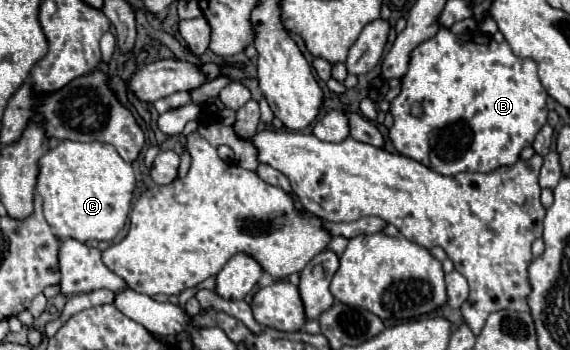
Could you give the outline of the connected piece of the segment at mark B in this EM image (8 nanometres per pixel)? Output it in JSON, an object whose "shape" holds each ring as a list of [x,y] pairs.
{"shape":[[[439,29],[439,33],[431,39],[431,41],[425,41],[423,45],[419,45],[413,53],[411,53],[411,65],[409,65],[409,71],[407,75],[403,77],[403,89],[401,93],[391,101],[391,115],[395,119],[393,127],[389,129],[389,137],[391,137],[391,143],[395,145],[395,149],[405,155],[405,157],[411,157],[427,167],[431,167],[433,171],[441,173],[441,175],[457,175],[461,171],[477,171],[477,173],[491,173],[499,167],[505,167],[505,165],[513,165],[517,159],[519,159],[519,153],[523,147],[531,145],[537,131],[547,123],[547,91],[543,89],[539,77],[537,77],[537,65],[535,61],[531,59],[521,59],[521,57],[515,57],[511,47],[503,41],[503,43],[497,43],[493,41],[489,35],[475,35],[471,33],[471,37],[465,37],[465,35],[453,35],[449,29]]]}

